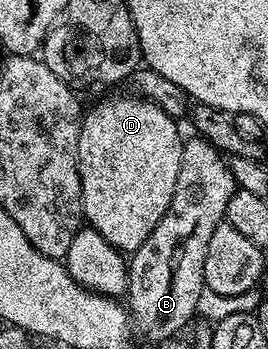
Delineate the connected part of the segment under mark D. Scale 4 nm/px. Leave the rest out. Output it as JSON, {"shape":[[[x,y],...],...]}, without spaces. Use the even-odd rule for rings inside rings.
{"shape":[[[130,94],[131,96],[111,96],[108,100],[103,100],[100,104],[95,104],[91,109],[89,107],[82,113],[83,125],[80,128],[80,145],[77,146],[79,155],[79,172],[81,178],[81,190],[83,191],[83,219],[90,227],[95,228],[97,234],[105,238],[105,241],[111,243],[113,247],[119,249],[123,254],[130,254],[137,251],[141,242],[153,234],[157,222],[169,210],[169,202],[173,198],[173,190],[177,186],[177,174],[181,170],[181,154],[185,143],[184,137],[179,137],[180,125],[161,106],[157,106],[153,101],[147,100],[141,95]]]}

